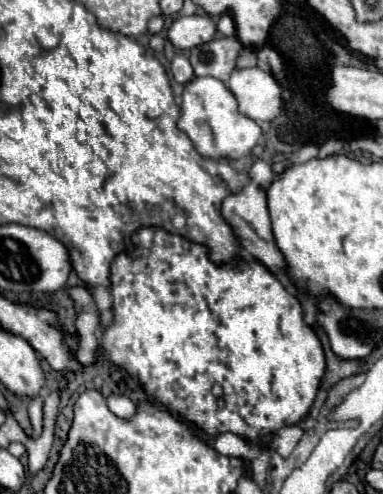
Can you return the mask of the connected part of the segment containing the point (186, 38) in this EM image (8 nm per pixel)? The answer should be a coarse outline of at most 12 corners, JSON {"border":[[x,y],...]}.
{"border":[[180,16],[168,28],[178,50],[210,42],[216,24],[208,16]]}

